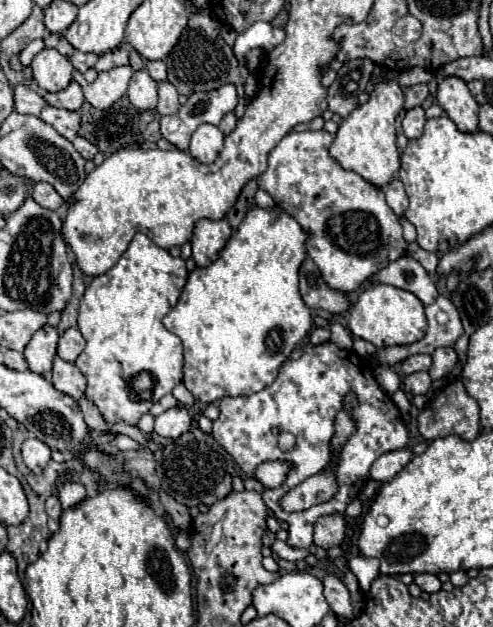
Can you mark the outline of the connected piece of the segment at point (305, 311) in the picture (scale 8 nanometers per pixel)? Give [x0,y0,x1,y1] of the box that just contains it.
[162,206,312,404]

